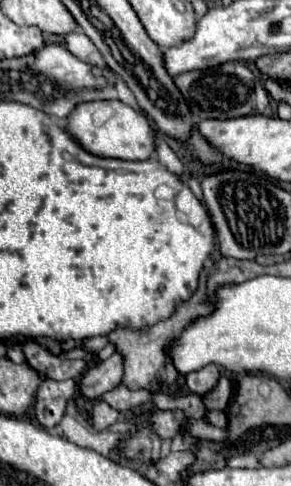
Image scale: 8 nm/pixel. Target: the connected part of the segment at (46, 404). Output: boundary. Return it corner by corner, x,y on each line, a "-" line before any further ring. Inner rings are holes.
45,378
39,384
37,390
37,400
35,400
35,416
39,420
39,424
47,430
51,430
53,426
59,424
59,420
63,418
65,412
65,404
67,398
71,398
75,394
75,380
51,380

